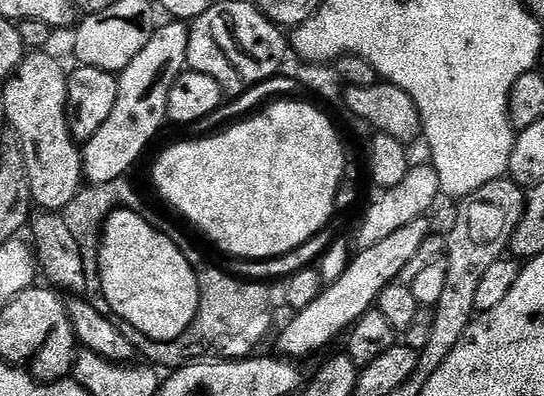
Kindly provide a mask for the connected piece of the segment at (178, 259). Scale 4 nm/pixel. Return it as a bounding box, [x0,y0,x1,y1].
[97,210,199,342]

